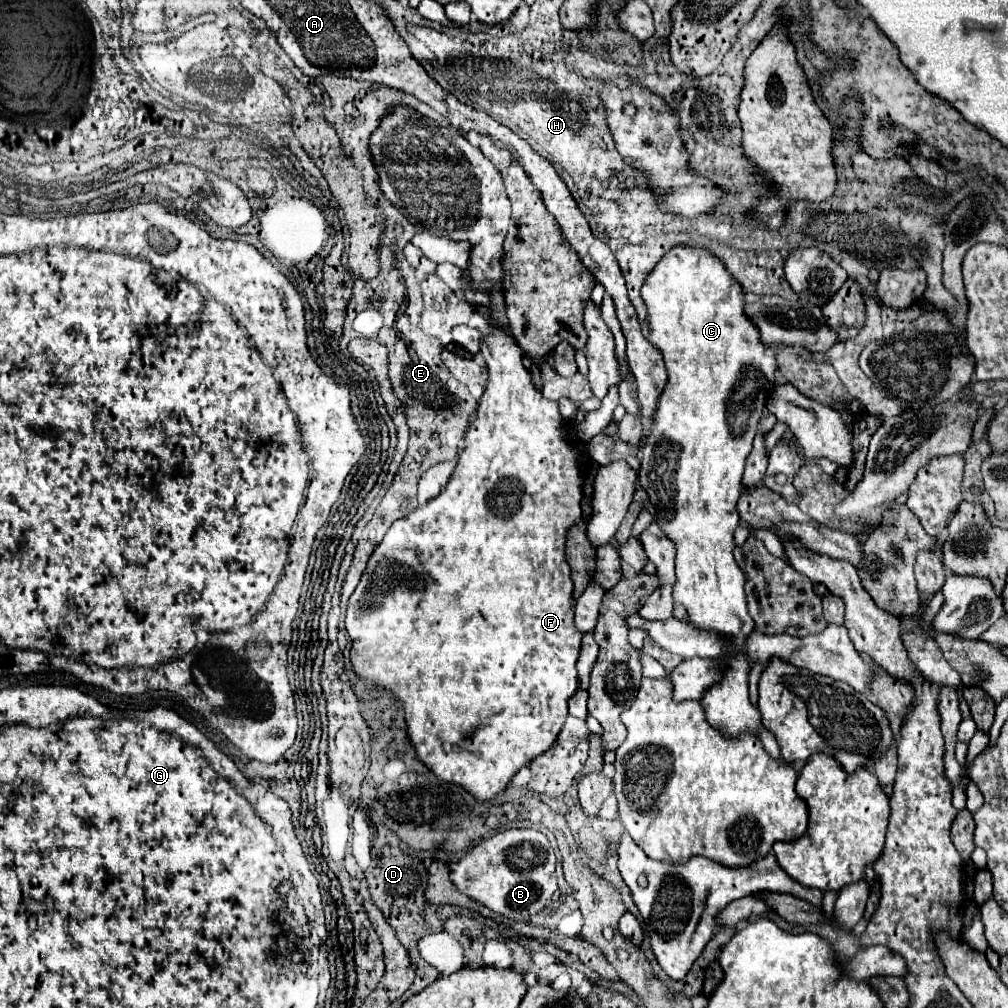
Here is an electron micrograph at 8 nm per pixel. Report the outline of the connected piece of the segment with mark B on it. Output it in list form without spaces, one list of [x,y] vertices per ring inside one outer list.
[[[508,829],[474,845],[450,871],[458,891],[510,921],[528,921],[542,911],[558,889],[556,855],[548,837],[534,829]]]

